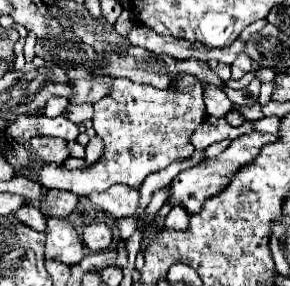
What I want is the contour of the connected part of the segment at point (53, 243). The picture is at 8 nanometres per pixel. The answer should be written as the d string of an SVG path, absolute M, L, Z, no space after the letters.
M48 219L46 235L46 259L76 265L86 255L76 229L66 219Z

